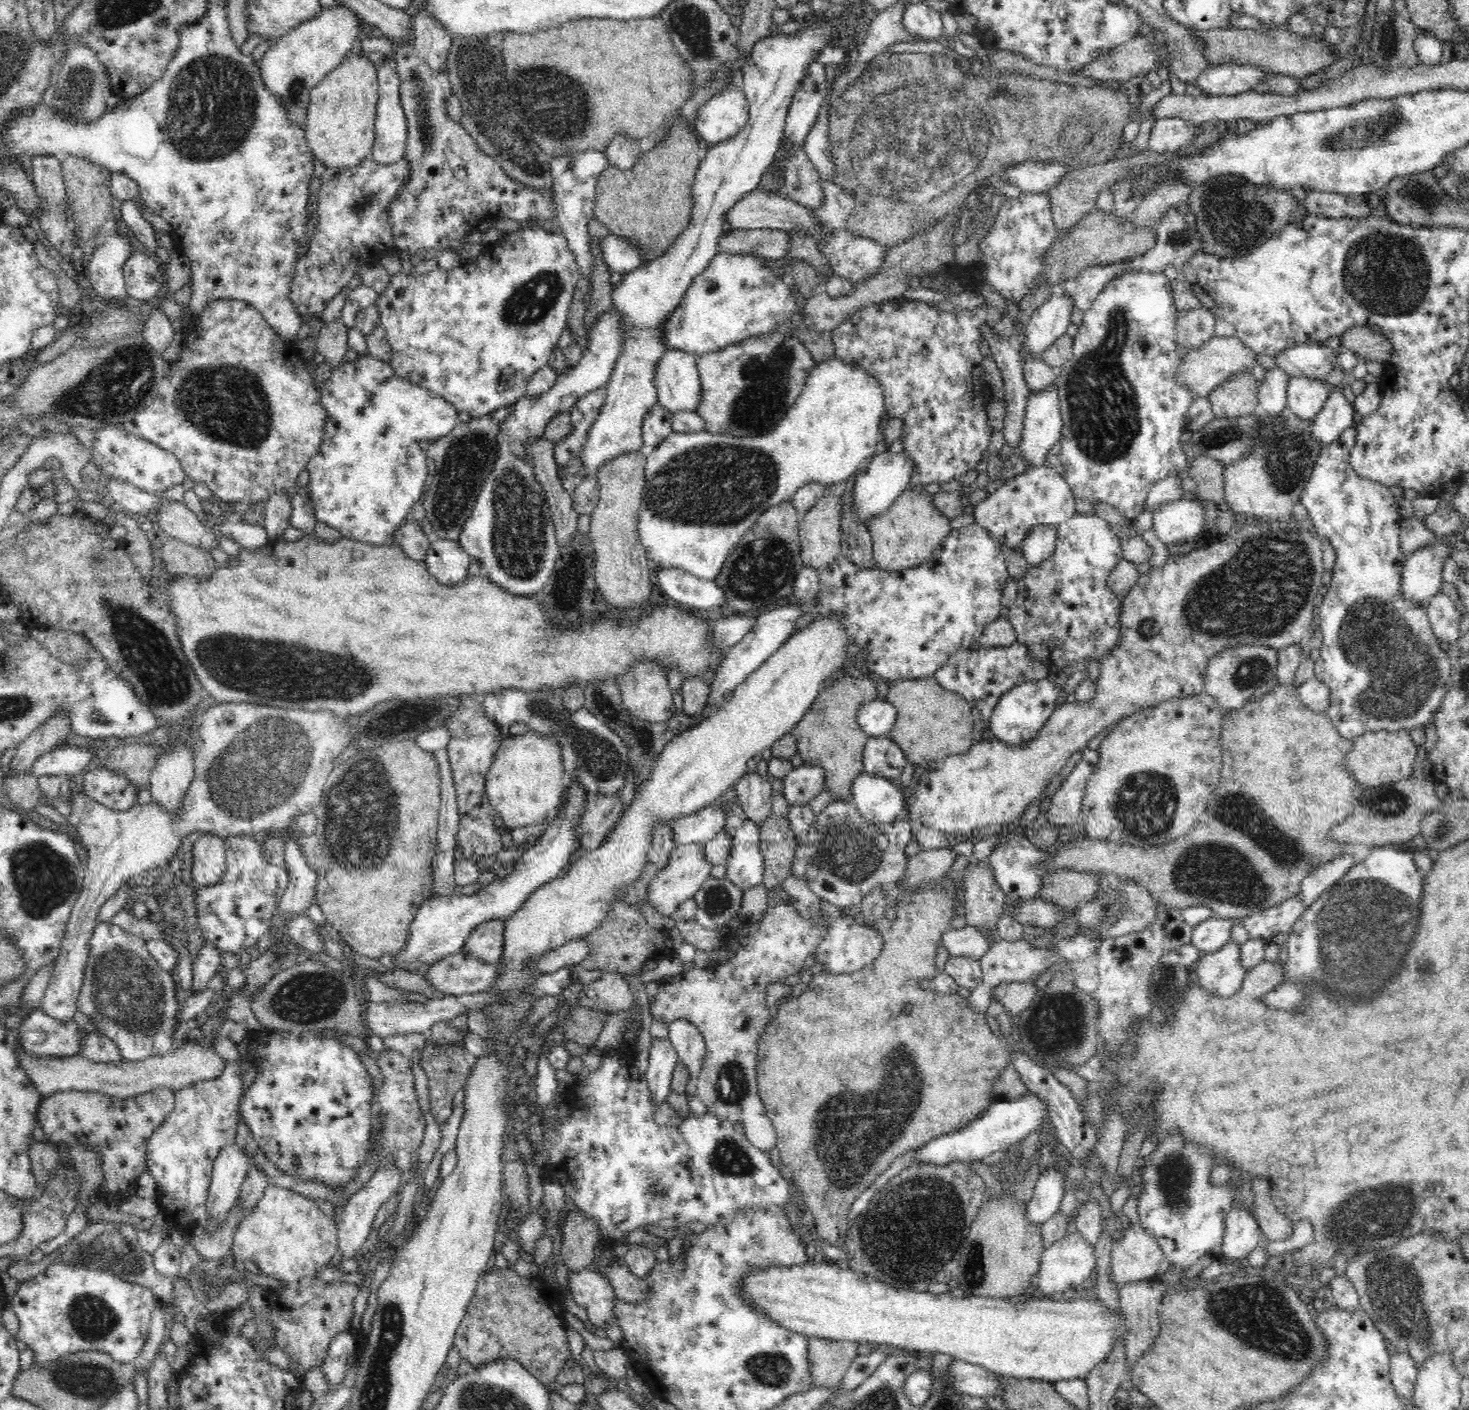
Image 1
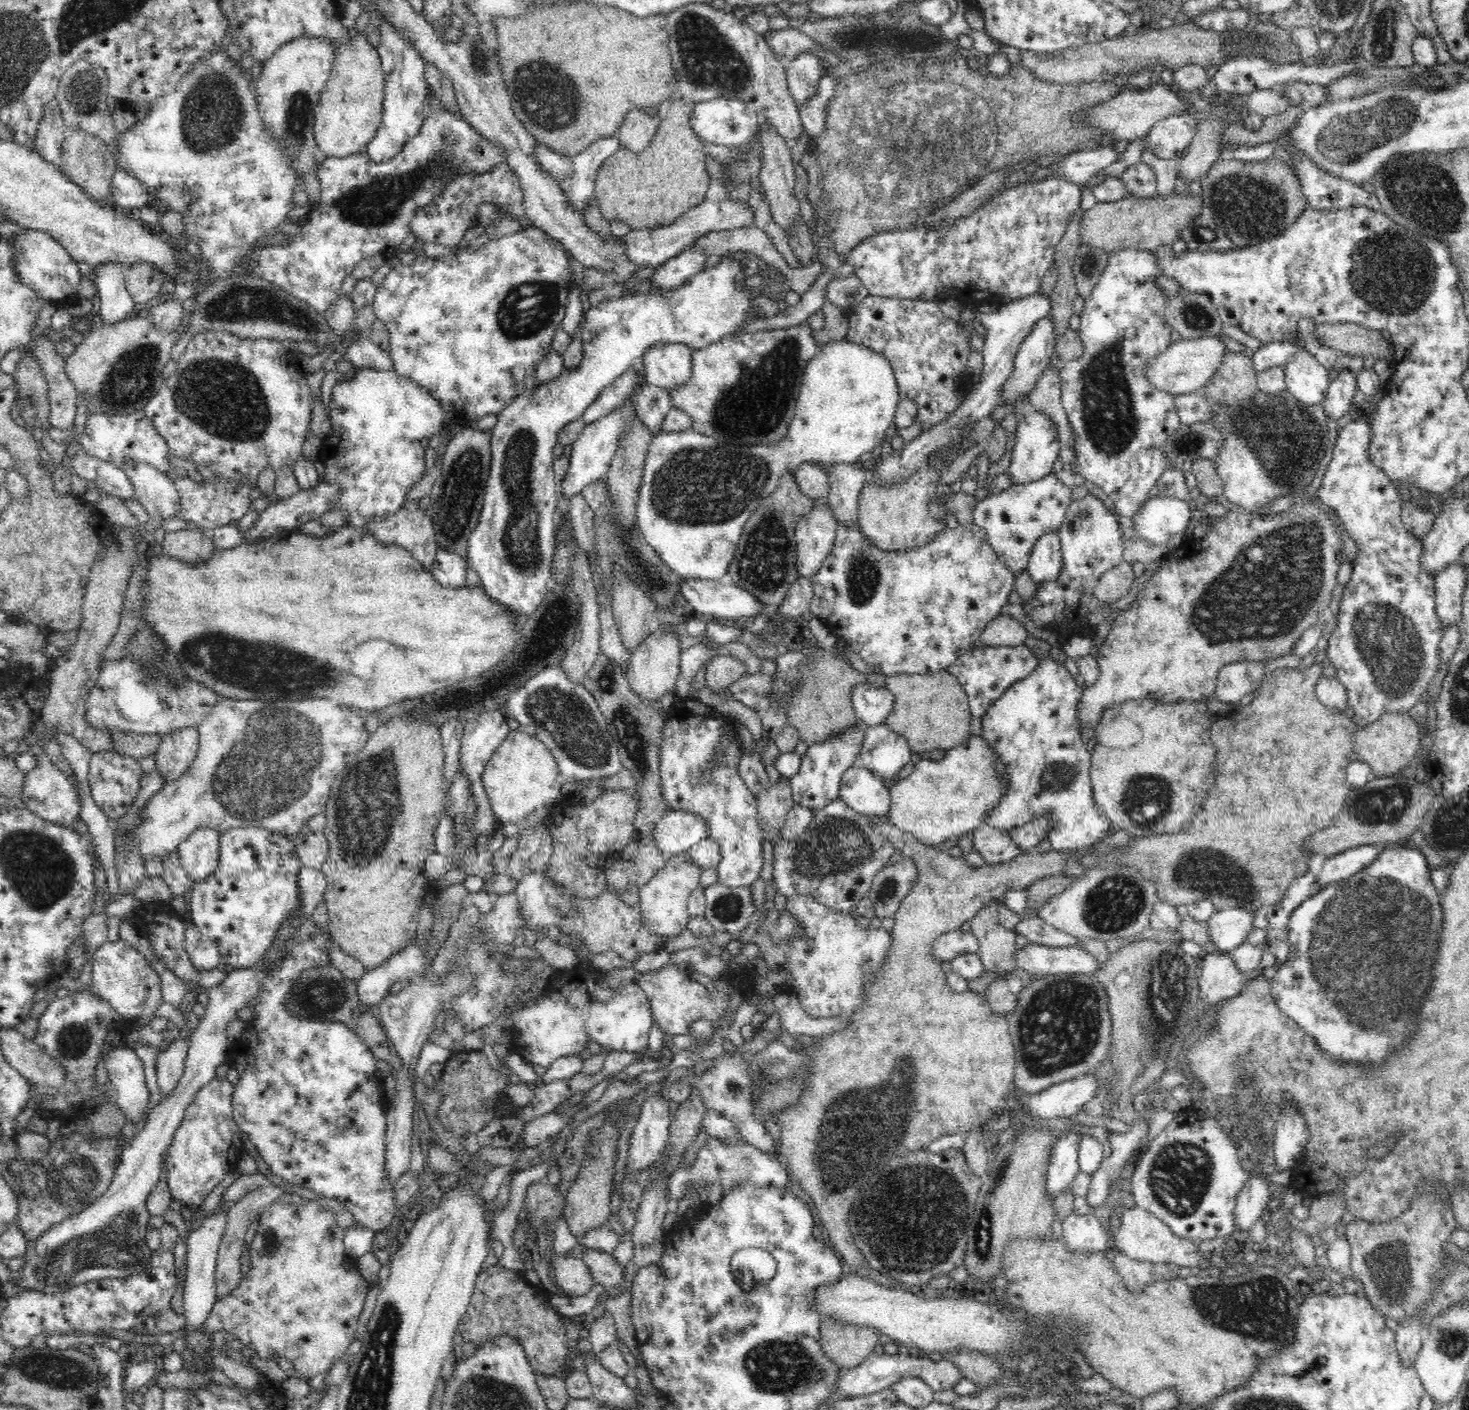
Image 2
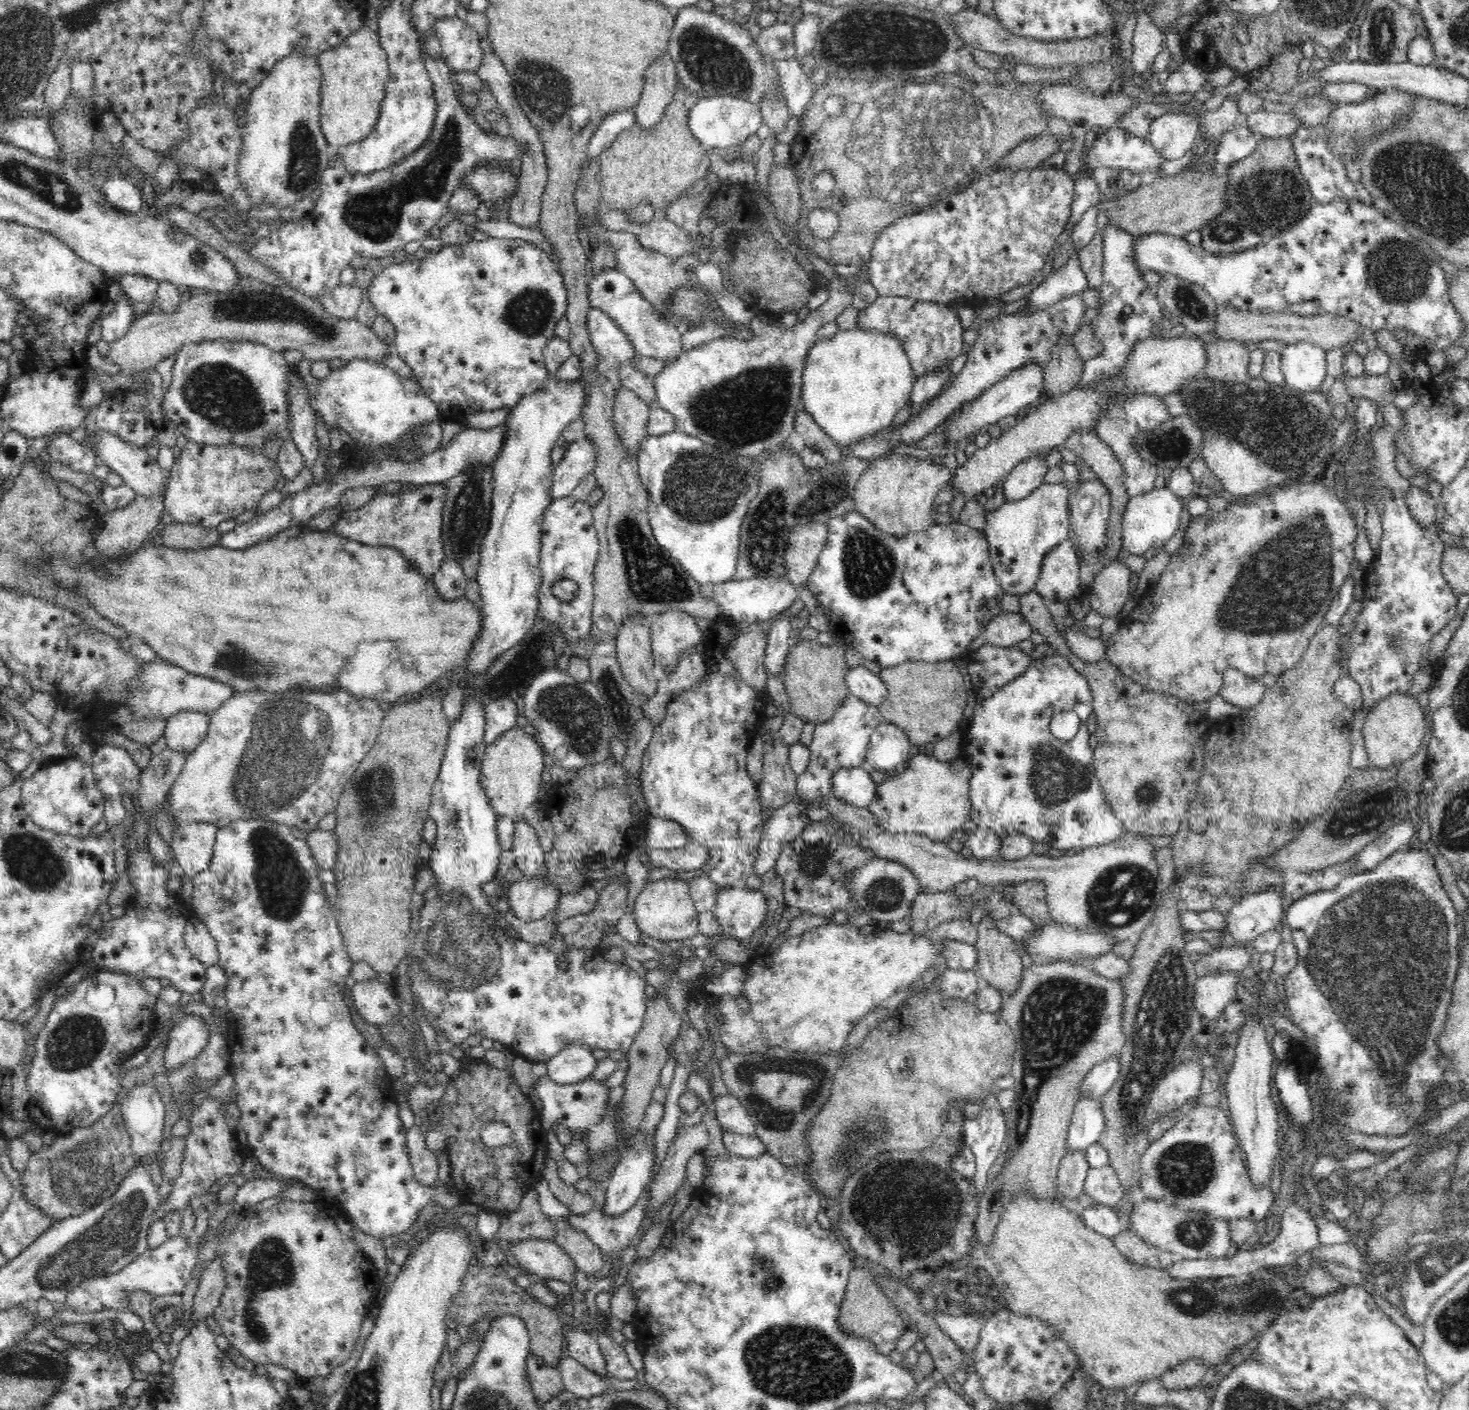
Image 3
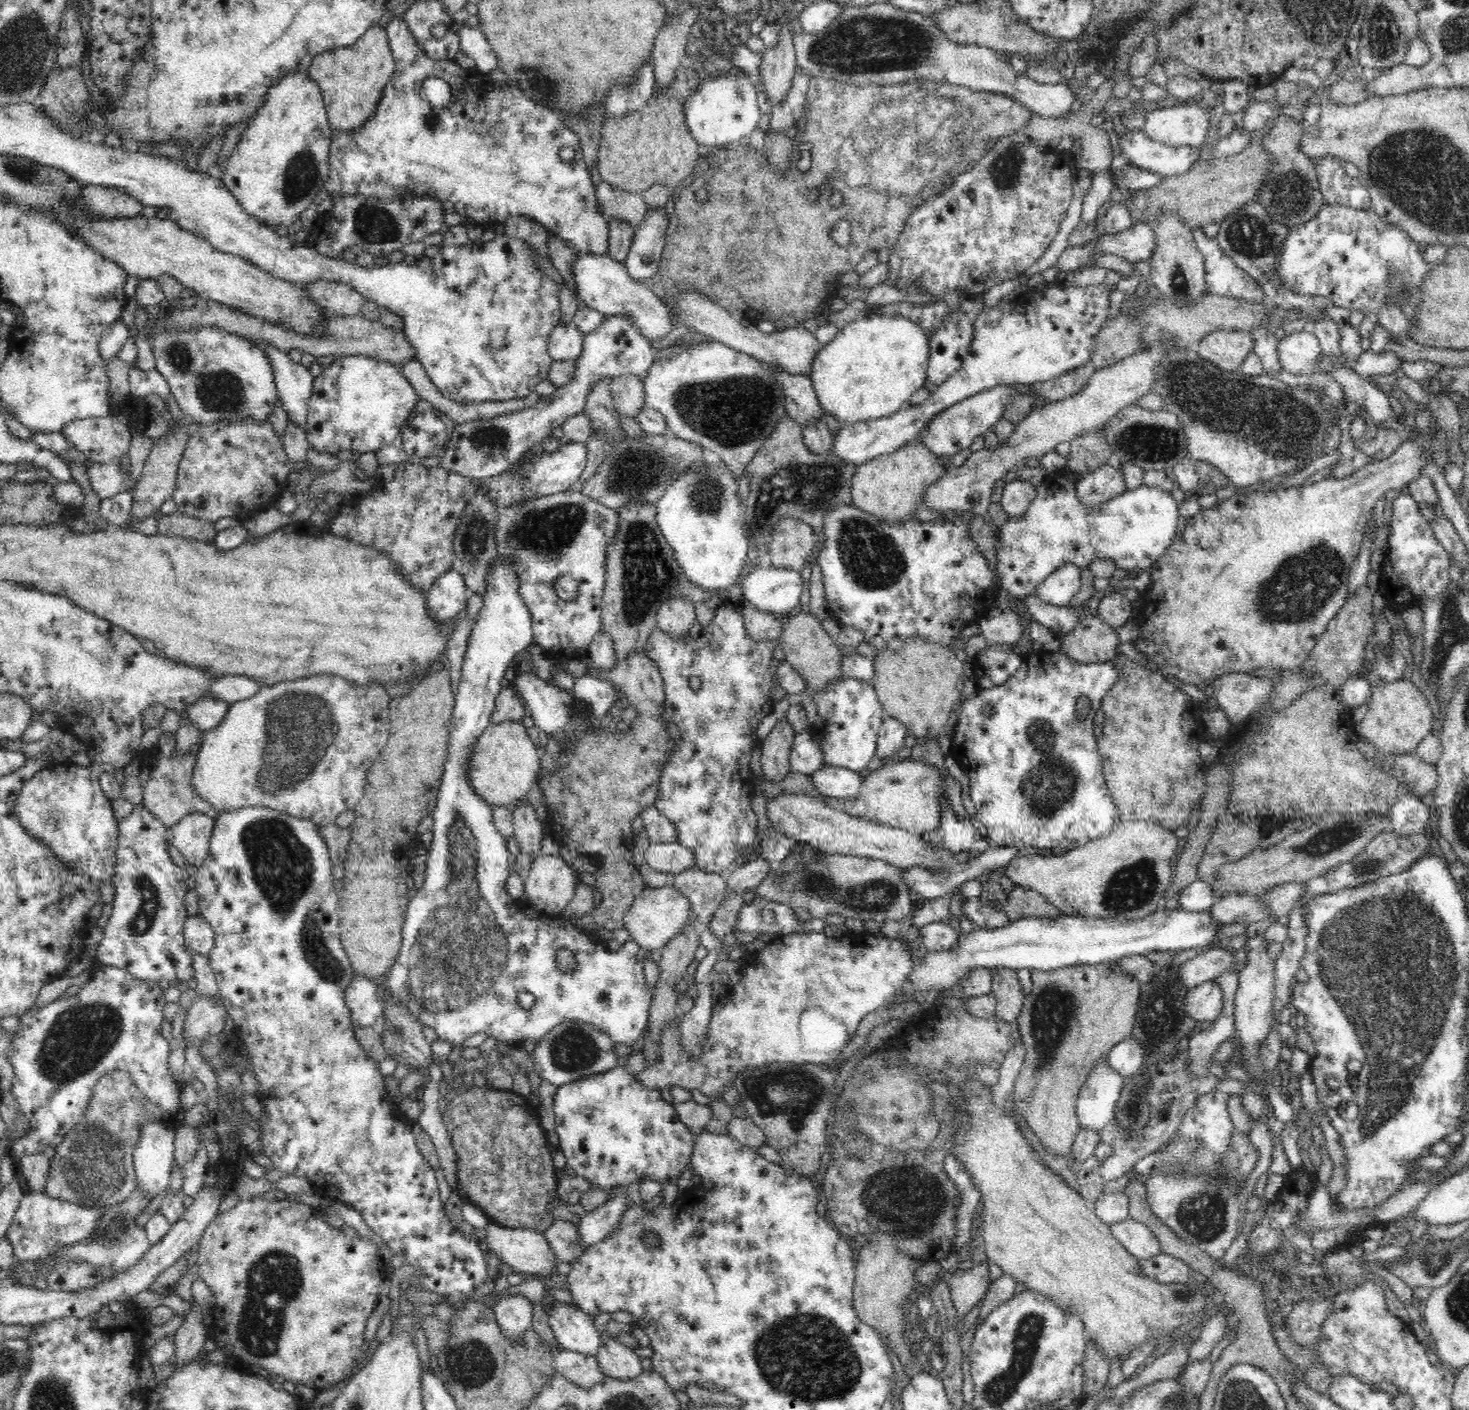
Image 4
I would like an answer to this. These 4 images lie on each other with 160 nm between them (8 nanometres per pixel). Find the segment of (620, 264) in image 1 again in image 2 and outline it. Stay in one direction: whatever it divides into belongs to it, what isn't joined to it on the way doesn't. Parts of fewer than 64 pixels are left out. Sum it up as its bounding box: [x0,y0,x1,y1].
[620,200,754,268]

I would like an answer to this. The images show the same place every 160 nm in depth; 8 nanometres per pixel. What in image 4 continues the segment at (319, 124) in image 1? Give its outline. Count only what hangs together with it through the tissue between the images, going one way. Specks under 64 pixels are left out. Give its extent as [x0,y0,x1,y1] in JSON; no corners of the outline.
[308,24,395,130]

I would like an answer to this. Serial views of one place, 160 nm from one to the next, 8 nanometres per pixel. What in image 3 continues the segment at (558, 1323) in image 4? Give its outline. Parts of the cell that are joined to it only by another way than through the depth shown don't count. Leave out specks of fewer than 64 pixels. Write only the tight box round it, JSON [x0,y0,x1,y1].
[565,1328,609,1378]

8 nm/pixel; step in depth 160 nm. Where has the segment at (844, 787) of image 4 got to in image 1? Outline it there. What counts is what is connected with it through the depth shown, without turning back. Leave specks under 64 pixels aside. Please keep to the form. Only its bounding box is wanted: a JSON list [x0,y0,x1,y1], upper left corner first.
[850,772,905,824]

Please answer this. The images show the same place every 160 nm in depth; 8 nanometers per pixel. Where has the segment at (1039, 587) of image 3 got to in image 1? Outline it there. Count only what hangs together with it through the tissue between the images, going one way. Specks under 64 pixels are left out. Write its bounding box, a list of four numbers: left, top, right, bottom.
[1021,525,1057,566]

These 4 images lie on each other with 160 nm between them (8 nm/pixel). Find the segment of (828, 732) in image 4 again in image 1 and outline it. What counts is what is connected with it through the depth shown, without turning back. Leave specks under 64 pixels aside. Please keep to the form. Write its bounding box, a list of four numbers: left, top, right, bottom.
[783,764,826,805]

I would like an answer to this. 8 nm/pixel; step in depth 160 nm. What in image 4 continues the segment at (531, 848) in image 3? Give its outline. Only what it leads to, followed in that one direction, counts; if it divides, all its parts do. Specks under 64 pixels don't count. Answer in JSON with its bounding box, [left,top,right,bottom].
[513,796,542,857]

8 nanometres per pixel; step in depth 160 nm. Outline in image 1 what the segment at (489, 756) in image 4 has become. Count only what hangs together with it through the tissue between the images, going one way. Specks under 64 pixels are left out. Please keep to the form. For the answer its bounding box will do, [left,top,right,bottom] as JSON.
[485,731,566,830]

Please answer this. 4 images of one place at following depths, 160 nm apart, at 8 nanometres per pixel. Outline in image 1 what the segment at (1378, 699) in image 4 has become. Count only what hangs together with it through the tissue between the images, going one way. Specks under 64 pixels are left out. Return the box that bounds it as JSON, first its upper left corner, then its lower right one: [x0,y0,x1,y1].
[1345,730,1417,790]

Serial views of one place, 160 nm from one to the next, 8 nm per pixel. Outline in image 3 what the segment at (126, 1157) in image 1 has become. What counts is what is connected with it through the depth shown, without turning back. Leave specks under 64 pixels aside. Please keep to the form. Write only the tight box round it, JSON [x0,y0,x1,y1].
[164,1014,209,1075]

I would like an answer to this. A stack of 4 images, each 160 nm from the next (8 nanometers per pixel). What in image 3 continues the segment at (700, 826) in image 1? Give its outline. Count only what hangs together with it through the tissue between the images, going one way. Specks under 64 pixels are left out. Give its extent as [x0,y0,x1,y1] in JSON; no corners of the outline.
[645,815,688,850]

